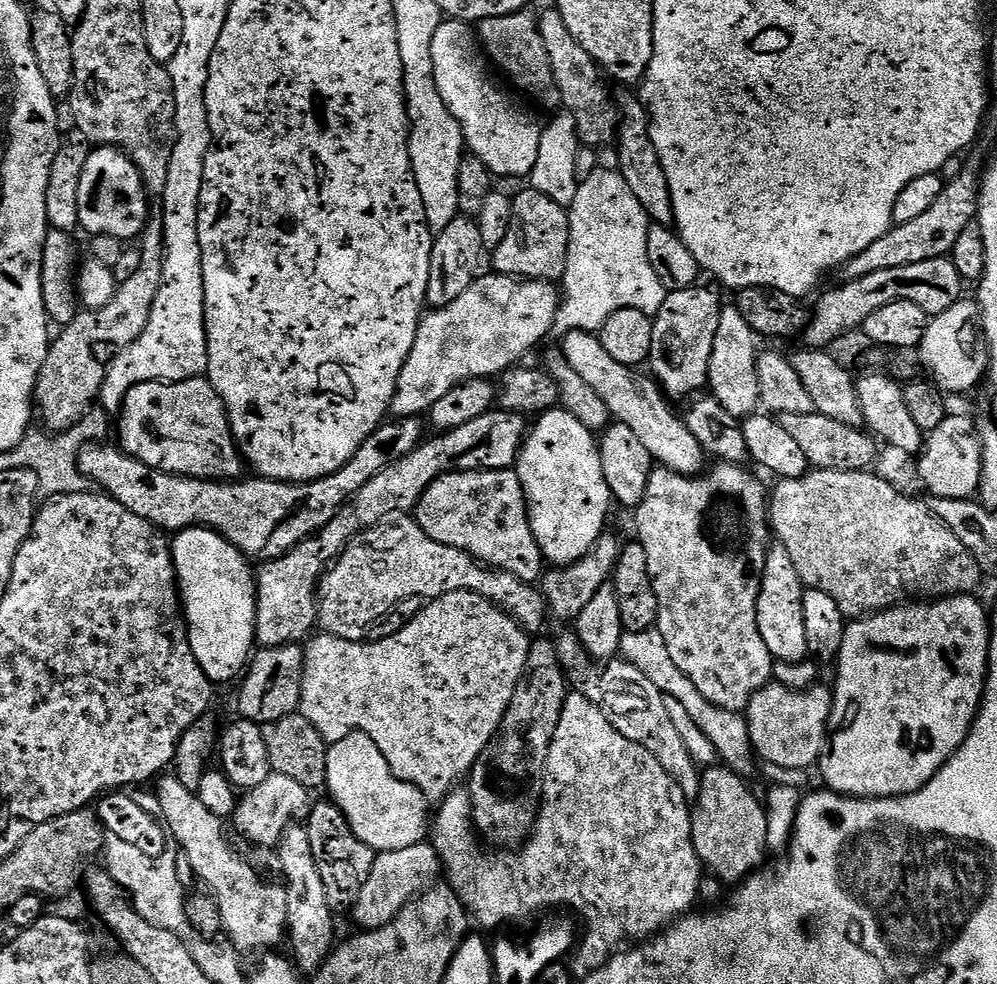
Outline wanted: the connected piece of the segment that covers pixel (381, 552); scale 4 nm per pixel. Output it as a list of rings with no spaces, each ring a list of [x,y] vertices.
[[[401,514],[382,518],[344,547],[335,564],[320,578],[316,619],[329,636],[363,641],[364,631],[403,600],[431,602],[451,592],[473,592],[486,598],[529,634],[543,633],[544,619],[550,616],[544,593],[536,584],[514,578],[501,568],[491,568],[462,550],[434,542],[411,515]]]

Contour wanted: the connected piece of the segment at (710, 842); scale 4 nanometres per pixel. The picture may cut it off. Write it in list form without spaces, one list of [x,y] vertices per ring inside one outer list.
[[[726,766],[707,767],[701,777],[699,796],[691,811],[691,838],[695,853],[701,865],[721,881],[739,883],[753,875],[767,855],[767,809],[755,799],[748,782]]]

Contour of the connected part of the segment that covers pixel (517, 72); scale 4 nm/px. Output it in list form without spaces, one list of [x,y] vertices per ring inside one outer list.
[[[532,8],[520,9],[510,15],[484,19],[479,21],[476,32],[481,47],[491,63],[497,69],[500,67],[504,71],[505,78],[503,77],[503,79],[517,93],[525,92],[530,99],[537,100],[542,107],[556,110],[561,107],[558,82],[554,82],[554,70],[550,66],[550,54],[546,50],[544,39],[541,38],[539,15],[533,10]]]

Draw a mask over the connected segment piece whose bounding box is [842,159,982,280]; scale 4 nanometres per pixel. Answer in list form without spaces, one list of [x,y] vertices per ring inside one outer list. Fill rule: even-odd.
[[[968,160],[962,174],[956,180],[945,183],[942,194],[934,201],[934,206],[926,210],[914,222],[893,226],[878,242],[866,246],[862,254],[858,254],[844,265],[842,272],[847,279],[866,278],[866,274],[875,274],[878,270],[894,270],[894,266],[914,266],[914,262],[930,262],[930,258],[942,258],[951,253],[954,242],[958,242],[962,230],[976,220],[978,200],[980,198],[981,161]]]

